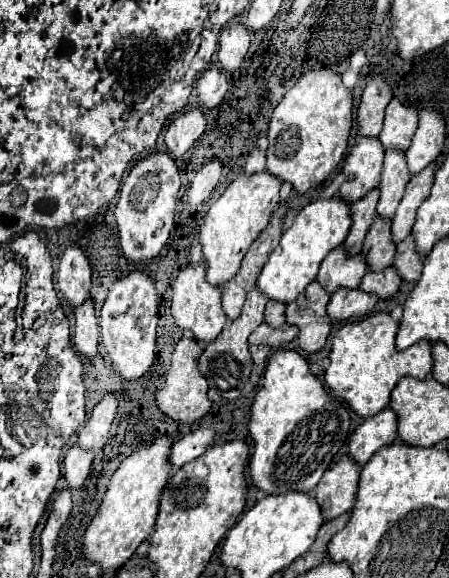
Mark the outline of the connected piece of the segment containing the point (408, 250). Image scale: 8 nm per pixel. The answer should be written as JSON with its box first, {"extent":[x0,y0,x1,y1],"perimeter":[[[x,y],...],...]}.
{"extent":[394,233,424,281],"perimeter":[[[410,233],[402,243],[398,243],[398,251],[394,257],[394,267],[400,273],[402,279],[406,281],[416,281],[420,279],[422,273],[422,265],[424,257],[418,255],[418,251],[414,249],[414,235]]]}

